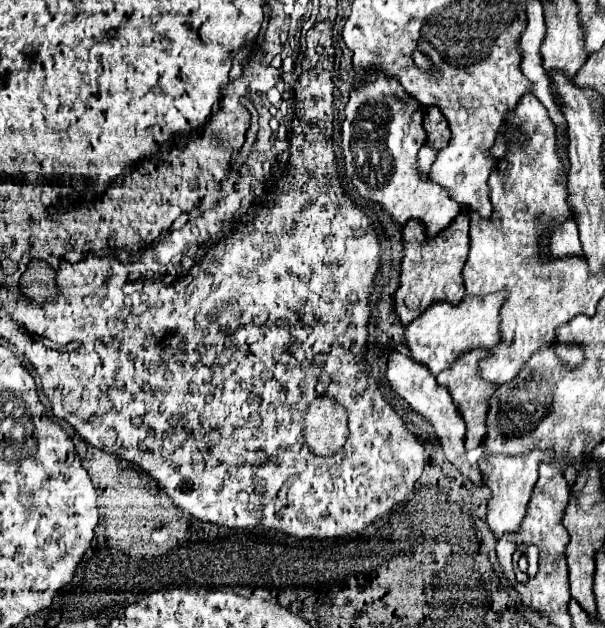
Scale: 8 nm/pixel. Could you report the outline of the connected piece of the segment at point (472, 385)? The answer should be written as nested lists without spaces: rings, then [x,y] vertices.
[[[470,350],[470,352],[464,352],[460,354],[450,368],[442,370],[436,380],[448,388],[464,424],[466,424],[466,438],[464,438],[464,446],[466,450],[472,450],[472,448],[478,448],[482,444],[482,438],[486,434],[486,412],[488,412],[488,398],[490,394],[494,392],[494,384],[482,380],[478,376],[478,360],[486,356],[486,350]]]

